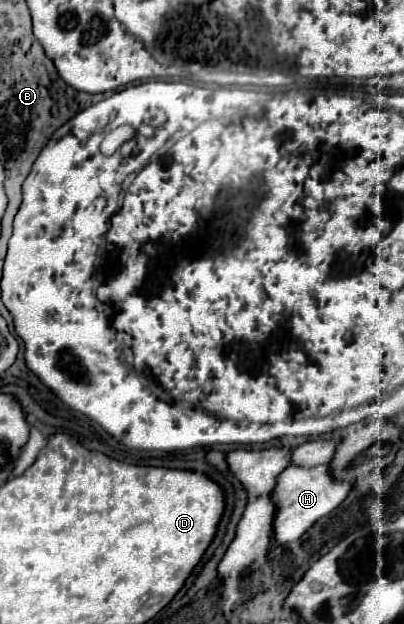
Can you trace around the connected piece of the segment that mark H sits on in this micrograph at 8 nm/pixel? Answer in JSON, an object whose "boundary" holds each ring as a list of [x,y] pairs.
{"boundary":[[[322,464],[322,466],[316,466],[316,468],[298,468],[298,466],[286,468],[278,476],[276,486],[270,492],[272,502],[276,506],[274,520],[272,520],[270,548],[298,540],[316,520],[330,514],[348,496],[348,492],[350,492],[350,484],[336,482],[328,474],[328,464]]]}

